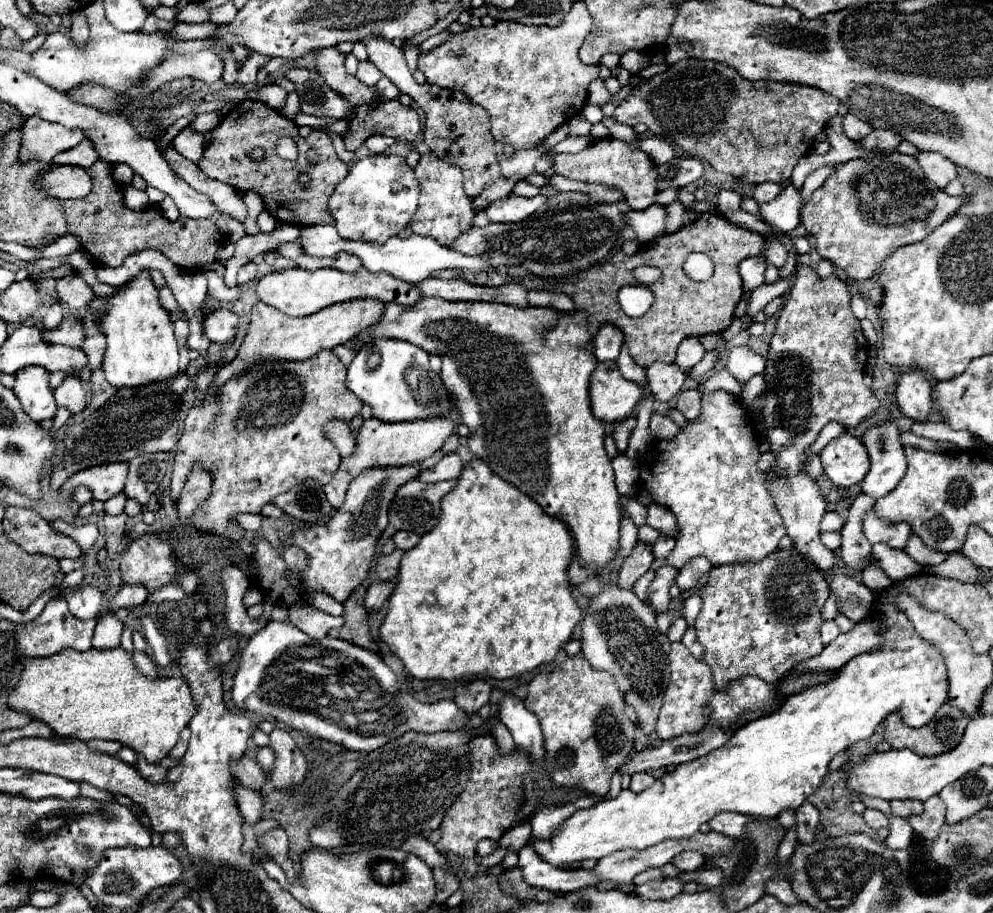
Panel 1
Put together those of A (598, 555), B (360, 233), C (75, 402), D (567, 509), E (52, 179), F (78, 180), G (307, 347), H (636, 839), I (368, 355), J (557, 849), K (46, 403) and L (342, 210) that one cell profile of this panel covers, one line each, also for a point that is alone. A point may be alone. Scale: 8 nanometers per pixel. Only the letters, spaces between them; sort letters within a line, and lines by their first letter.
A D
B L
C
E F
G
H J
I
K

